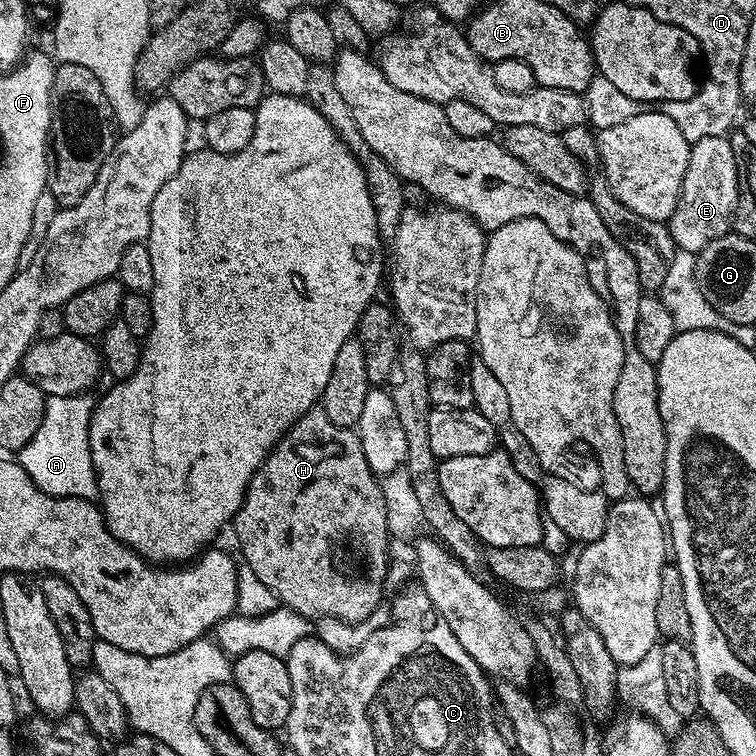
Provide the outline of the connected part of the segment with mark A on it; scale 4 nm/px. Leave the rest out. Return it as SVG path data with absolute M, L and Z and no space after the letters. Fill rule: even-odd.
M91 395L78 396L50 396L46 399L46 414L42 418L42 426L38 426L38 434L26 442L26 446L18 453L18 462L30 474L36 488L41 488L51 496L65 496L66 498L82 498L95 501L100 487L96 481L96 471L92 465L90 448L90 422L94 411L94 400Z

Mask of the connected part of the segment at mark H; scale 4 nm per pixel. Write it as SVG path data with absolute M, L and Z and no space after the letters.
M323 407L311 408L284 437L272 448L272 452L264 461L254 478L248 483L242 506L236 511L234 529L236 540L240 543L240 552L244 555L243 563L258 576L258 581L269 587L279 603L290 611L296 611L311 622L324 616L333 616L348 624L358 624L367 619L376 608L381 607L384 596L384 583L390 579L388 571L390 557L390 533L388 531L388 515L386 514L386 498L378 476L372 472L363 453L362 442L357 433L350 428L334 426L330 418L326 418Z

